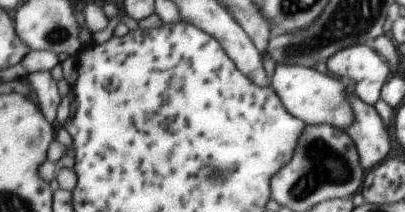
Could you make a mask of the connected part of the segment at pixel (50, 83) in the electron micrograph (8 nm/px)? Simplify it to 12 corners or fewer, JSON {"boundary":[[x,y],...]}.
{"boundary":[[51,71],[28,75],[54,124],[64,97]]}

